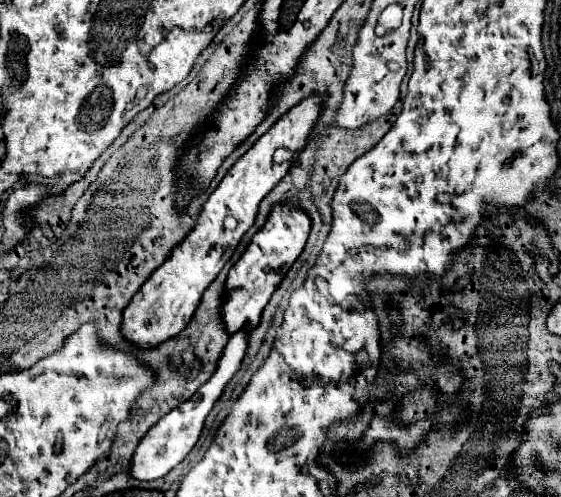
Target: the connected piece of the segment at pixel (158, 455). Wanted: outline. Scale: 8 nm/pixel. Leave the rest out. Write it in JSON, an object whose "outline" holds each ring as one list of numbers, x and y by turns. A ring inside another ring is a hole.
{"outline":[[236,333,230,337,226,349,222,351,218,363,216,363,216,371,212,373,212,377,198,389,198,393,192,397,190,407,180,405,180,409,172,409,172,413,164,415,142,439,140,445,136,445,132,457,130,457,130,467,128,467,128,475,138,479,138,481,152,481,152,479,160,479,164,477,170,469,174,469,196,445,204,421,210,413,210,409,214,407,214,403,218,401,218,397,222,395,224,387,228,385,228,381,234,377,234,373,238,371,244,355,246,355,246,347,248,347,248,333]]}

